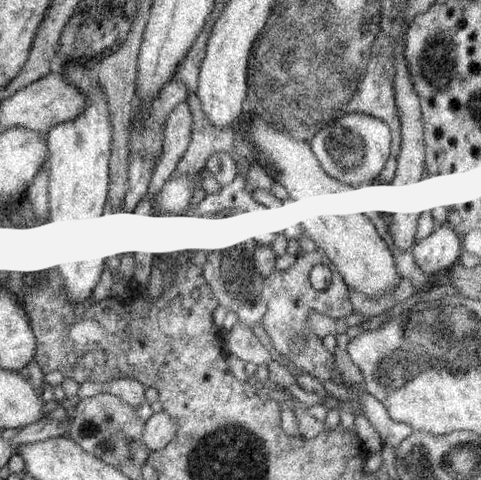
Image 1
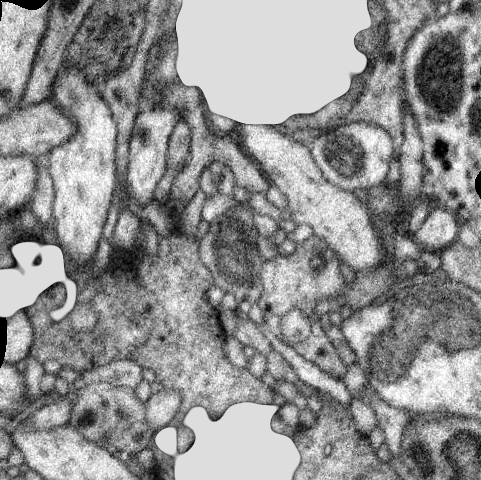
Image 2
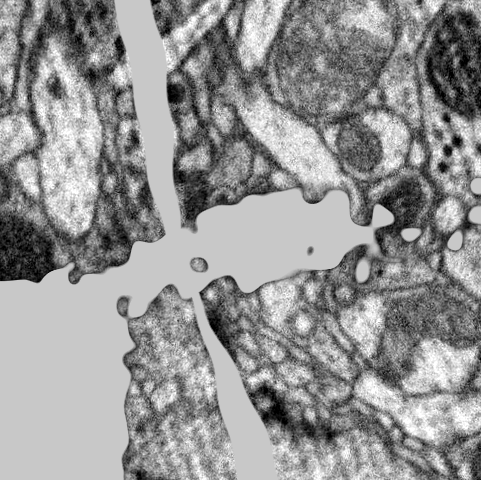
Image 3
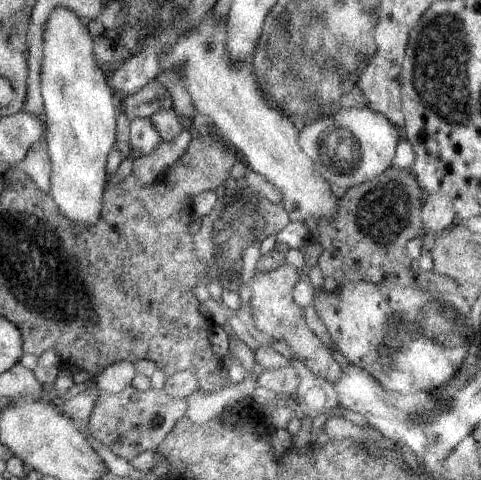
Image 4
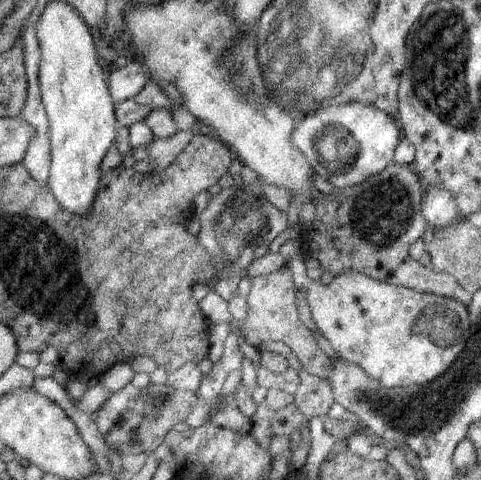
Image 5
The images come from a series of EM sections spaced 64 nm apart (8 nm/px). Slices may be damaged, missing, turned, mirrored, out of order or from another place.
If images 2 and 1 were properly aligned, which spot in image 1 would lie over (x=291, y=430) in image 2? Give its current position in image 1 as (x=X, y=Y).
(x=292, y=442)

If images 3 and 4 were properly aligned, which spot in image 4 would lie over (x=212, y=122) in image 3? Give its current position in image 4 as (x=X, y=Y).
(x=195, y=127)

